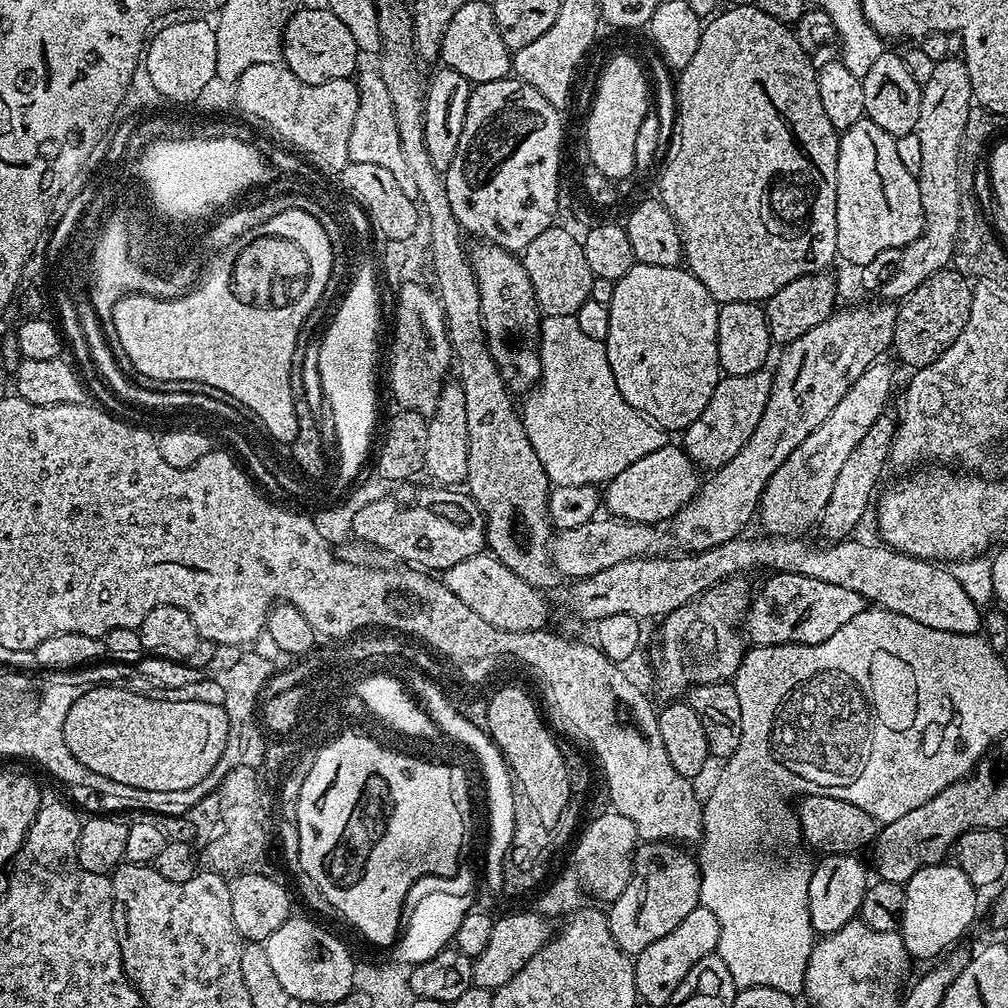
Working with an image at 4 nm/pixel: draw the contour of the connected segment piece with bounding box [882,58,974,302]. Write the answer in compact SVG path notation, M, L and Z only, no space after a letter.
M963 59L937 60L934 66L934 74L930 74L930 78L920 89L918 122L915 130L918 134L918 143L922 145L922 170L918 170L914 175L918 182L918 194L922 198L924 225L918 234L918 238L914 238L914 242L910 242L906 247L900 249L898 270L894 274L894 278L890 278L890 282L886 282L886 286L882 290L883 295L888 295L885 297L889 301L899 302L903 300L915 288L922 286L922 282L926 282L926 278L930 278L930 274L938 274L938 270L947 268L952 264L954 242L958 238L958 226L960 225L962 206L964 205L960 197L962 191L962 185L960 185L960 179L962 179L960 147L962 146L962 138L966 130L966 118L970 114L972 107L974 107L974 97L970 86L970 74Z

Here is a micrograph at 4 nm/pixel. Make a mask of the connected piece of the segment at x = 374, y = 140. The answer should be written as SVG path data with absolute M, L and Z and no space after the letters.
M375 67L359 69L355 77L358 90L358 114L354 114L354 126L350 130L348 158L351 162L370 162L390 170L390 175L402 186L406 198L418 201L418 185L410 174L410 166L402 154L402 141L398 138L398 122L394 120L394 106L386 90L386 82Z

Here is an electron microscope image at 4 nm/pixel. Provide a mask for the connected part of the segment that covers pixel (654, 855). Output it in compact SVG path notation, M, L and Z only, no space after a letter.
M644 842L635 851L635 864L629 885L610 904L606 915L614 940L623 952L635 958L650 942L658 942L690 914L701 907L700 865L697 857L683 852L676 842Z

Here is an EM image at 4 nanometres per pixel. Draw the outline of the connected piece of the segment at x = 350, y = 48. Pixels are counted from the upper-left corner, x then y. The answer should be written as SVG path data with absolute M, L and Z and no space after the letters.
M327 6L300 8L297 12L295 9L284 22L282 63L295 76L302 78L302 82L321 84L355 77L358 72L356 59L361 59L361 56L350 30L346 30L339 18L334 18Z

